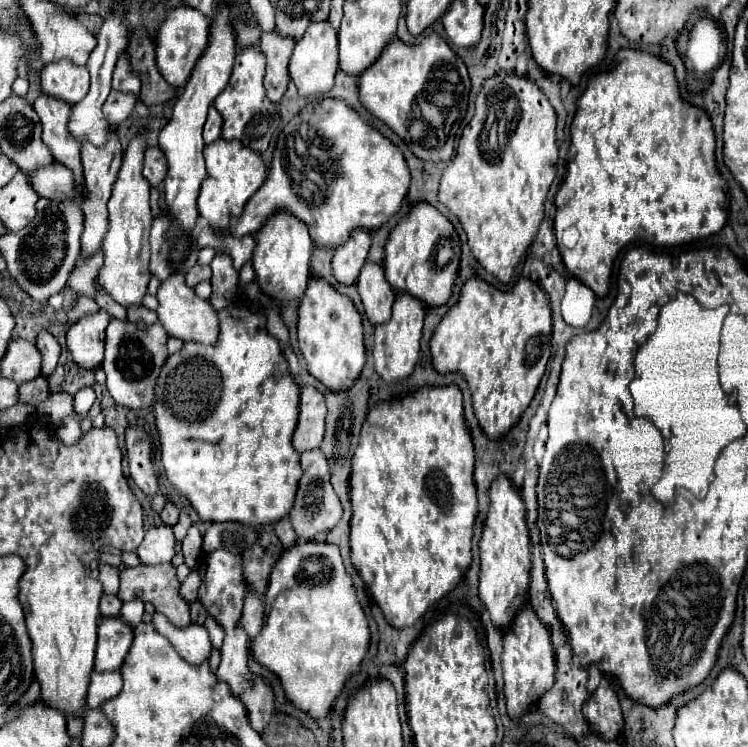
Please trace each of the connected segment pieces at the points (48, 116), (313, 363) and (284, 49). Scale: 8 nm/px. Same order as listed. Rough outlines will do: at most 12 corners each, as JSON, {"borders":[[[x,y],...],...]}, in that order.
{"borders":[[[40,95],[34,109],[52,157],[82,187],[80,145],[66,129],[72,105]],[[320,277],[298,307],[308,373],[330,391],[366,363],[360,313]],[[262,33],[266,97],[280,103],[288,87],[290,37]]]}

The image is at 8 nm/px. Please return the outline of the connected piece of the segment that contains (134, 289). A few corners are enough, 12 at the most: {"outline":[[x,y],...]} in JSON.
{"outline":[[146,135],[132,139],[108,203],[100,287],[124,309],[150,281]]}

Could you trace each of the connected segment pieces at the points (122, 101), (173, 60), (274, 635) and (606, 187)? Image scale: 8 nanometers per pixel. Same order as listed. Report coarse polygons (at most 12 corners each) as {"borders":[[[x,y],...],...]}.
{"borders":[[[112,89],[104,115],[114,125],[130,117],[136,95]],[[168,13],[156,39],[164,79],[184,87],[208,47],[210,19]],[[338,547],[270,573],[250,651],[324,719],[370,627]],[[621,49],[576,103],[556,195],[566,271],[598,297],[630,243],[716,235],[706,111]]]}

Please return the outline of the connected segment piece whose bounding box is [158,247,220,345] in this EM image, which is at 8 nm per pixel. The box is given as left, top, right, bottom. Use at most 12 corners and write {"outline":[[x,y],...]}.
{"outline":[[198,259],[158,289],[158,317],[168,335],[214,345],[218,313],[186,285]]}

